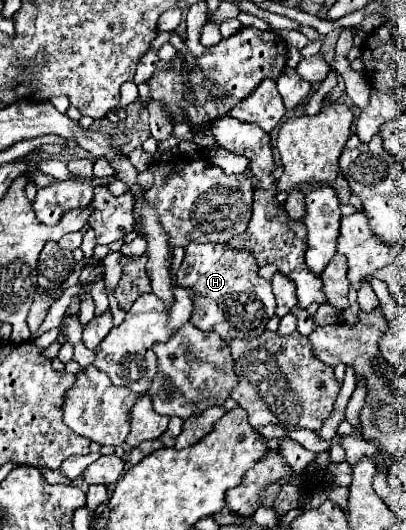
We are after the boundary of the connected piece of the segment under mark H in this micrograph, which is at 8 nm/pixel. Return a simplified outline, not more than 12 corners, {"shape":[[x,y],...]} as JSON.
{"shape":[[188,243],[192,325],[258,337],[276,311],[252,253]]}

